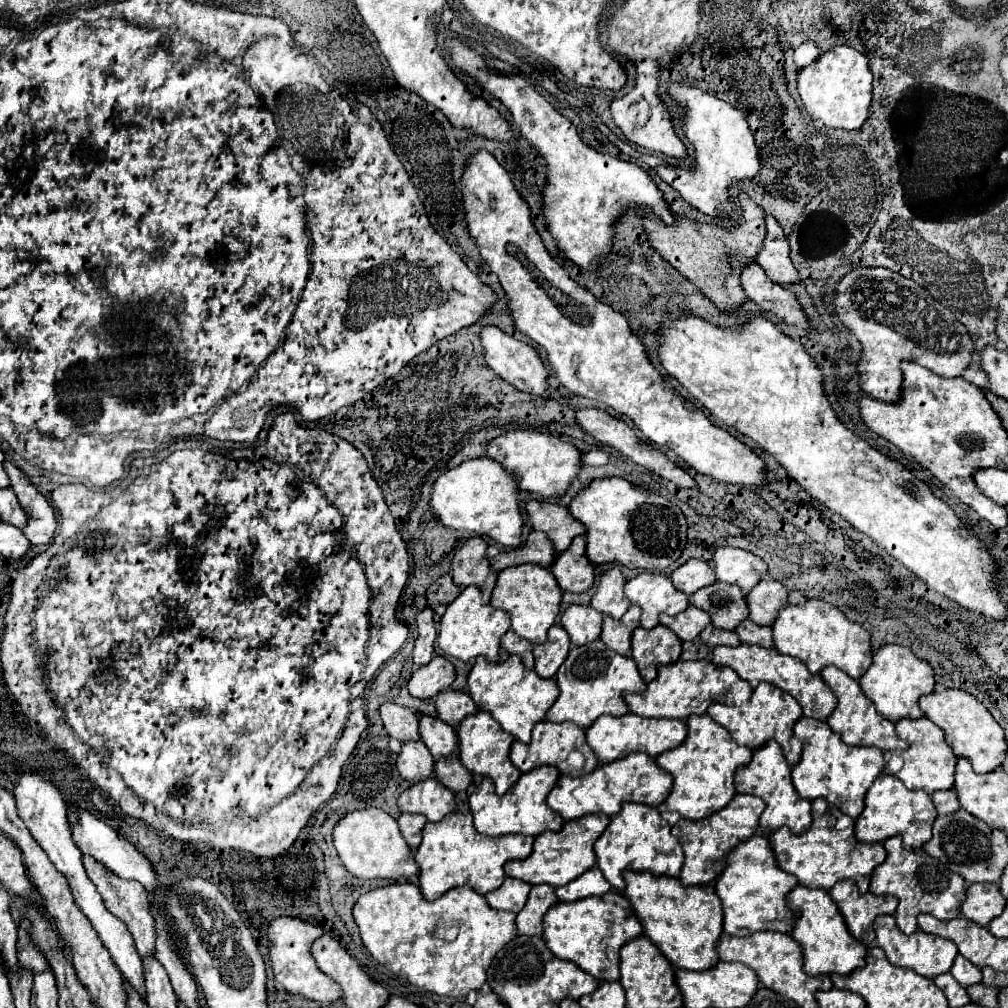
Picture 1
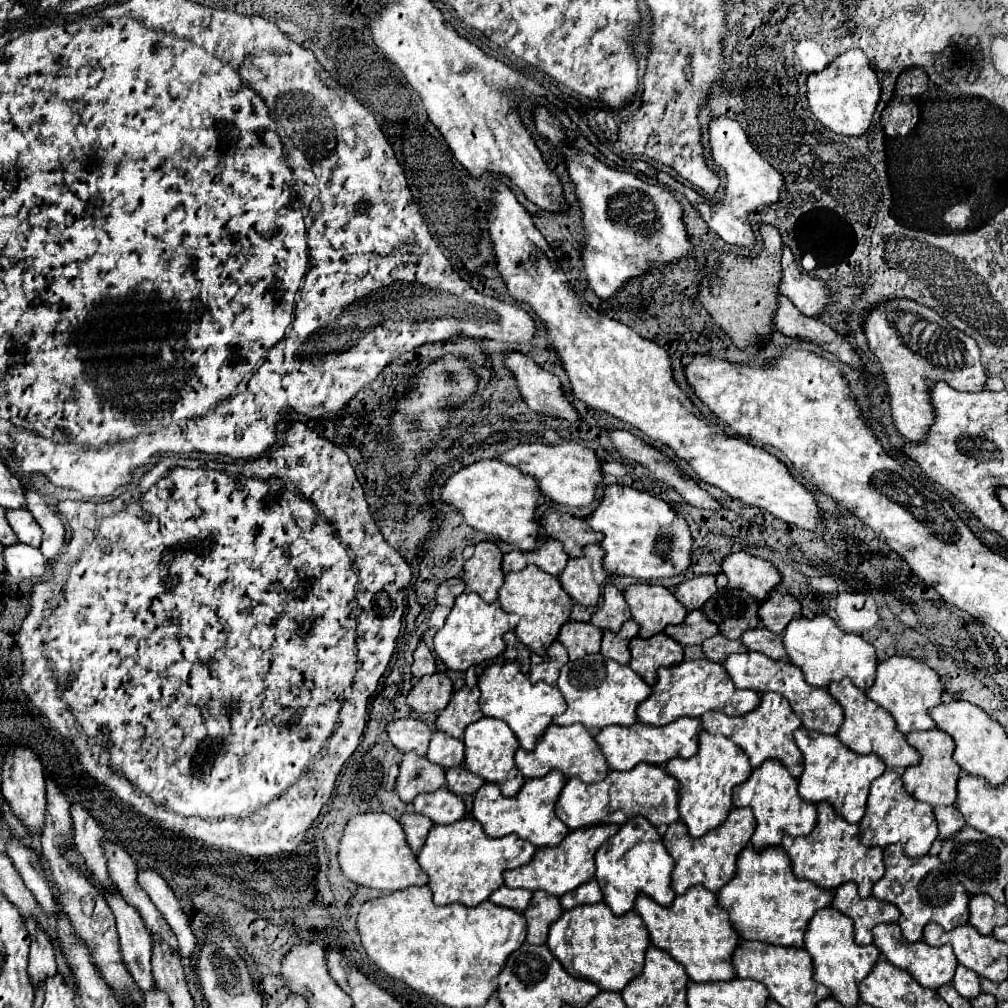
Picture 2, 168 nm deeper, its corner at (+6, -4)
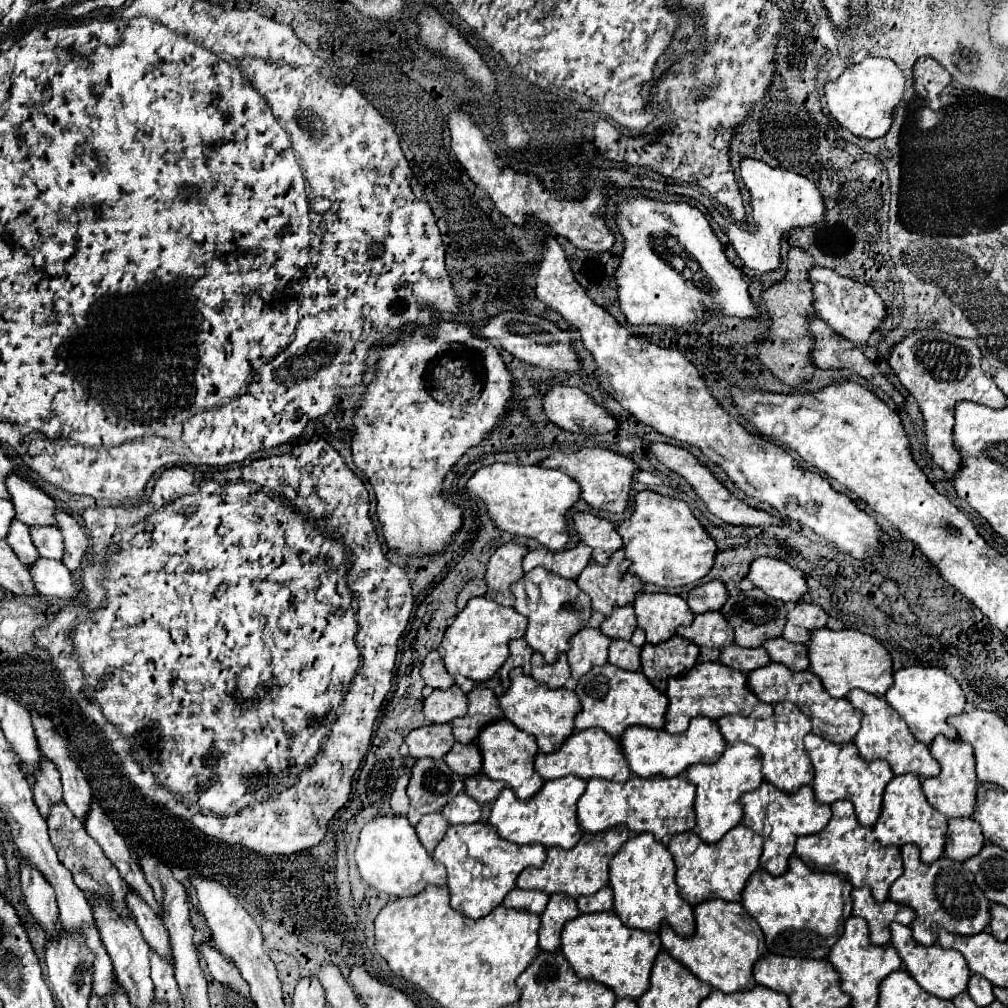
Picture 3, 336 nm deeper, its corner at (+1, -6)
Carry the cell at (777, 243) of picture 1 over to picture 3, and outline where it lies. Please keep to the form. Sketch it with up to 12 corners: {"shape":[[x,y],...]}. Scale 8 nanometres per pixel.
{"shape":[[825,267],[815,311],[855,347],[887,317],[875,289]]}

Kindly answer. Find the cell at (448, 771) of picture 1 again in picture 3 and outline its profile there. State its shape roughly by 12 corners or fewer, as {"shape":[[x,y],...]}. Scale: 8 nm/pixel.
{"shape":[[487,775],[465,779],[465,793],[477,803],[493,803],[503,781]]}

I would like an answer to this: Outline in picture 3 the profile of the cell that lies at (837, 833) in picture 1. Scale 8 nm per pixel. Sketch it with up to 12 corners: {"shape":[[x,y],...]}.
{"shape":[[851,801],[831,805],[829,825],[797,839],[815,871],[889,899],[899,847],[883,847]]}

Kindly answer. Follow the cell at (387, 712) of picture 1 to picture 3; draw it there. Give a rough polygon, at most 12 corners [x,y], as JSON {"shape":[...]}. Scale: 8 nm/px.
{"shape":[[423,725],[407,739],[415,759],[443,759],[455,739],[451,725]]}

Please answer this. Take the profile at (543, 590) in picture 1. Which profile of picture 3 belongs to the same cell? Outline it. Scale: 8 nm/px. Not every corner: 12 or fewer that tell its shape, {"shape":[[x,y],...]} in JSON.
{"shape":[[547,569],[513,583],[525,641],[547,663],[593,613],[575,581]]}

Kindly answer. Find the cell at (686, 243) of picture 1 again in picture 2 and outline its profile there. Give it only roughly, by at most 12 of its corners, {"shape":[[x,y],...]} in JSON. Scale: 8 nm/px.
{"shape":[[782,239],[710,251],[698,299],[736,347],[772,331]]}

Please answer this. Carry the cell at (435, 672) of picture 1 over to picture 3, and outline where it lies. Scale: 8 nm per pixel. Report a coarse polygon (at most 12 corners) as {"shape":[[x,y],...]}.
{"shape":[[457,685],[435,689],[423,705],[431,723],[467,713],[467,695]]}

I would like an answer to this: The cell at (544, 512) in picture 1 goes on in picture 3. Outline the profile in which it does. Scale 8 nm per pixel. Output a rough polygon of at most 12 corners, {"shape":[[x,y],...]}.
{"shape":[[575,515],[575,531],[593,549],[593,561],[609,563],[623,547],[613,521]]}

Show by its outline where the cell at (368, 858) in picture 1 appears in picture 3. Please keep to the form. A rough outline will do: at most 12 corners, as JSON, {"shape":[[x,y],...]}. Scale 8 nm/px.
{"shape":[[405,817],[361,829],[361,877],[393,897],[445,885]]}

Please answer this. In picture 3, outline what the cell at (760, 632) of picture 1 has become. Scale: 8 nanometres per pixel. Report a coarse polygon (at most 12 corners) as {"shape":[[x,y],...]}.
{"shape":[[783,637],[763,643],[771,661],[791,671],[809,669],[807,645]]}

